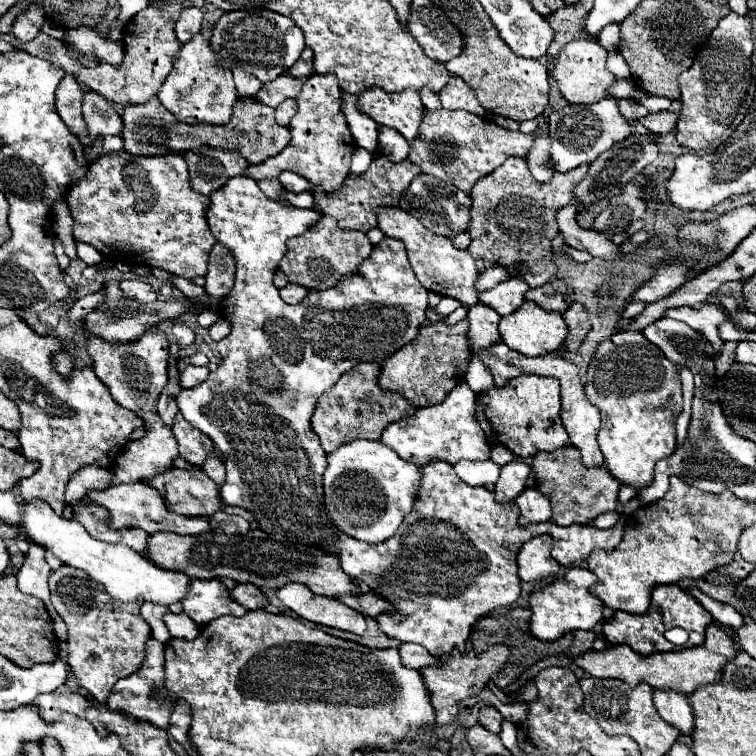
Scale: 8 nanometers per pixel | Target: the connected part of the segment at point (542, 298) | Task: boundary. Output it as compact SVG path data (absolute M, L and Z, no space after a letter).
M551 285L529 289L529 295L525 295L525 299L533 299L545 311L557 311L557 313L565 313L567 311L567 303L565 303L563 295L557 293Z

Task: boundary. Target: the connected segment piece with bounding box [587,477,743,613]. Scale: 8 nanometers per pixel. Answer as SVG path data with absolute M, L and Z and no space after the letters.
M671 477L671 487L665 497L657 503L639 507L627 517L625 523L627 529L617 551L593 551L593 555L589 555L587 559L589 569L599 577L599 581L593 585L593 593L611 609L621 609L627 613L645 613L651 605L651 589L655 585L679 583L683 579L701 579L703 575L721 567L723 557L735 555L739 535L743 531L743 501L729 491L713 495L687 485L679 477Z

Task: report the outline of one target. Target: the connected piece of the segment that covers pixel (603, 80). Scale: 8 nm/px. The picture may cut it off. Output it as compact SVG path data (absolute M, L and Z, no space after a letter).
M573 41L567 43L561 53L557 55L553 77L559 83L561 93L567 97L569 103L596 103L607 95L609 85L613 83L615 75L605 67L607 51L597 41Z

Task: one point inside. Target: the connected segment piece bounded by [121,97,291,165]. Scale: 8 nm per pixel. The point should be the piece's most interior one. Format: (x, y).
(149, 129)

